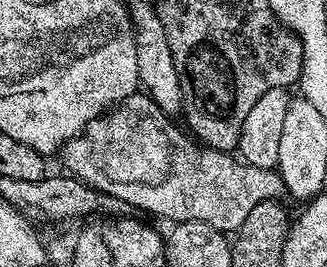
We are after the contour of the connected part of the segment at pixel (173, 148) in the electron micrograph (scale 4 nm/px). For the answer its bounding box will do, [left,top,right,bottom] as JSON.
[59,91,286,235]

